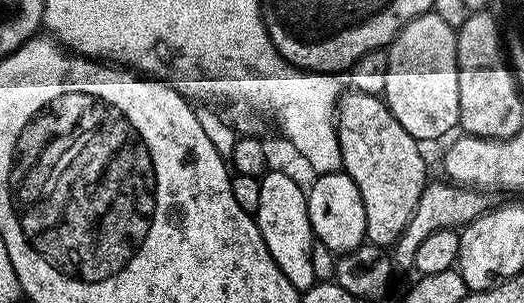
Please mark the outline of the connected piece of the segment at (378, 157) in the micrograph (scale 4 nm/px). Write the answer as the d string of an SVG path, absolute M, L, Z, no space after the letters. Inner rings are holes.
M354 89L339 96L335 128L341 145L342 170L357 185L357 193L361 193L361 201L365 205L366 242L384 249L394 248L405 225L409 225L409 217L413 217L413 209L417 209L423 188L429 182L427 159L419 148L422 147L420 140L413 138L409 129L405 129L405 125L401 125L401 121L393 117L393 113L387 108L386 99Z

